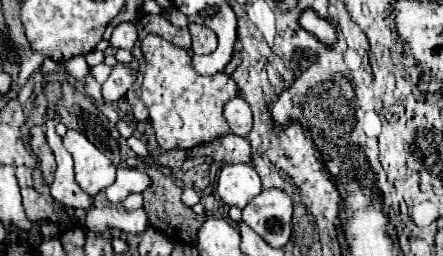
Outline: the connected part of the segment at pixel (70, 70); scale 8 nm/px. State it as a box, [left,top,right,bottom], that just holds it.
[64,55,90,83]

